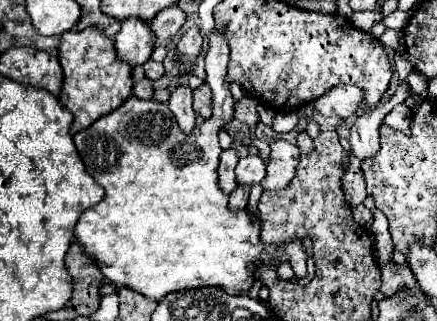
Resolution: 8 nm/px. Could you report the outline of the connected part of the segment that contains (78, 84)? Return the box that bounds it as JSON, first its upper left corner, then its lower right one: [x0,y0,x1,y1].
[59,29,135,133]

